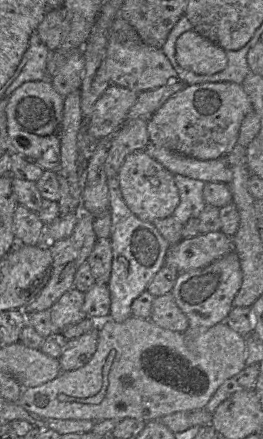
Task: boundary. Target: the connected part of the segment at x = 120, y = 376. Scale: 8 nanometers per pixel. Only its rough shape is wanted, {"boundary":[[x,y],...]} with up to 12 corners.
{"boundary":[[226,322],[97,324],[81,367],[24,388],[56,419],[204,409],[246,366]]}

